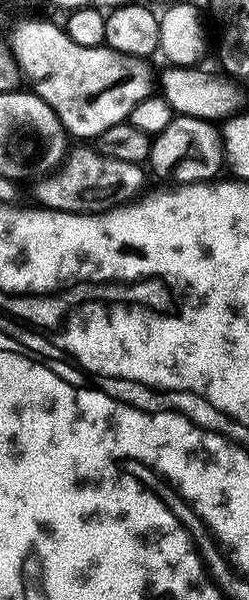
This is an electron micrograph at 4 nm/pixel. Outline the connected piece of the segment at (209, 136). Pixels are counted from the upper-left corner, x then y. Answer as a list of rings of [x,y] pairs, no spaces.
[[[174,117],[164,132],[153,135],[148,166],[154,169],[156,177],[171,178],[169,181],[174,184],[217,179],[224,170],[224,143],[219,127],[205,118]]]

